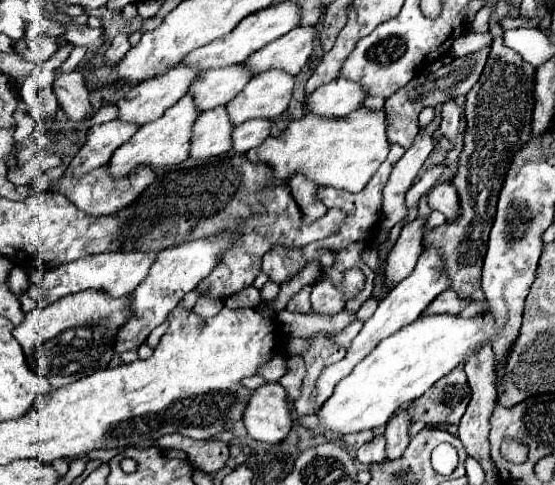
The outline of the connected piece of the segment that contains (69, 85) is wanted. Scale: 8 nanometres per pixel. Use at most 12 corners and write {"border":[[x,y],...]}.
{"border":[[79,71],[59,73],[53,91],[71,121],[85,121],[91,103]]}

